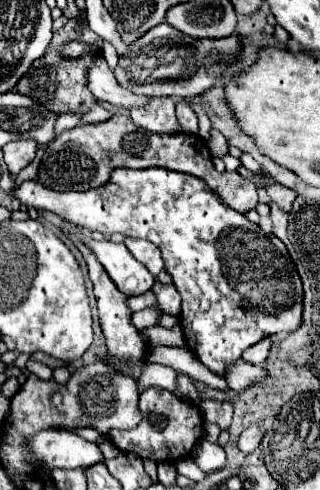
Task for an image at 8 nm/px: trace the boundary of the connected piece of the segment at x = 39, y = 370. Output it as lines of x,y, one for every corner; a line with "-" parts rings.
28,361
28,363
26,363
26,369
28,369
30,373
34,373
34,375
36,375
38,379
42,379
42,381
50,381
50,379
52,379
52,369
46,367
44,363

